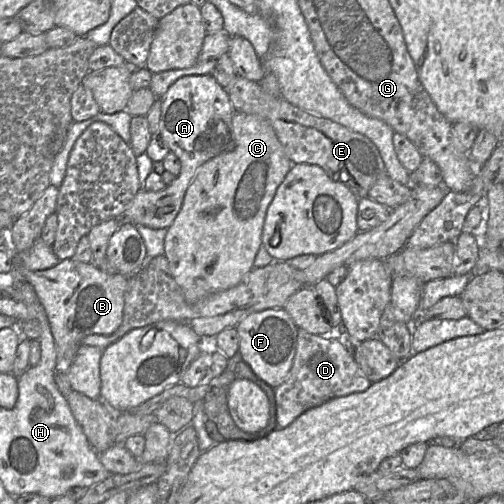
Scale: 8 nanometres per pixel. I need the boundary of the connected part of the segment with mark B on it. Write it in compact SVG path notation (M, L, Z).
M70 258L61 260L50 269L23 270L21 276L34 287L45 309L62 367L71 364L83 338L92 334L110 335L122 322L129 277L121 273L110 275L92 262L83 263Z

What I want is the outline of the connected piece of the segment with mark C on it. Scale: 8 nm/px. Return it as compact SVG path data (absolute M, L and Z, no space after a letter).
M234 111L232 133L233 150L199 167L164 240L169 275L191 304L236 286L254 268L267 209L293 165L272 126L260 116Z

